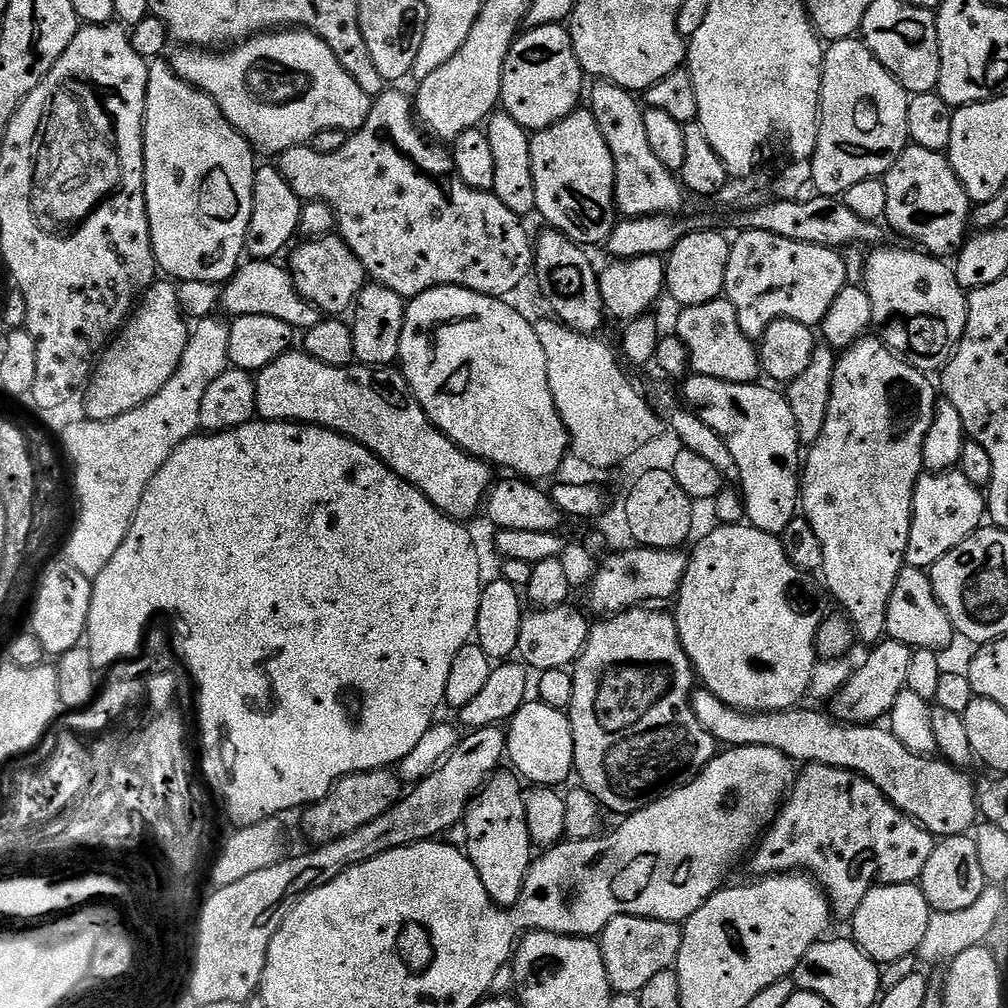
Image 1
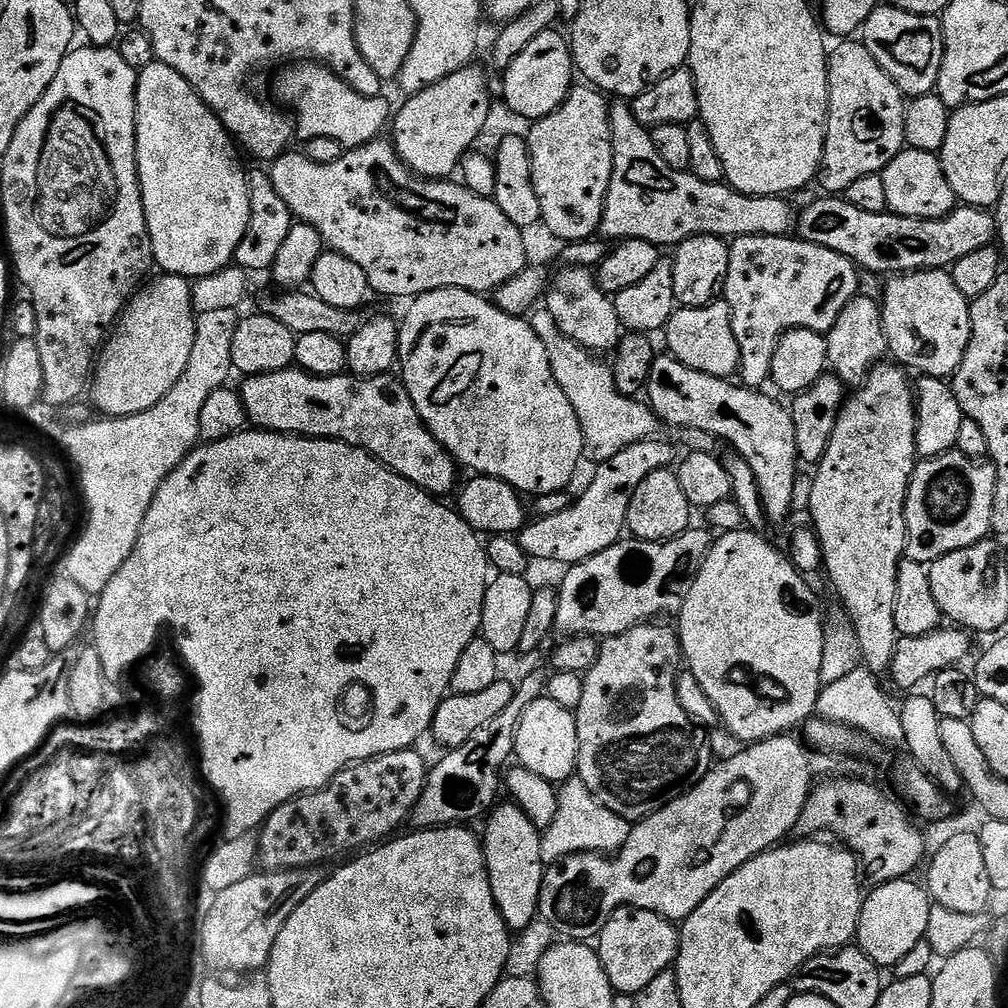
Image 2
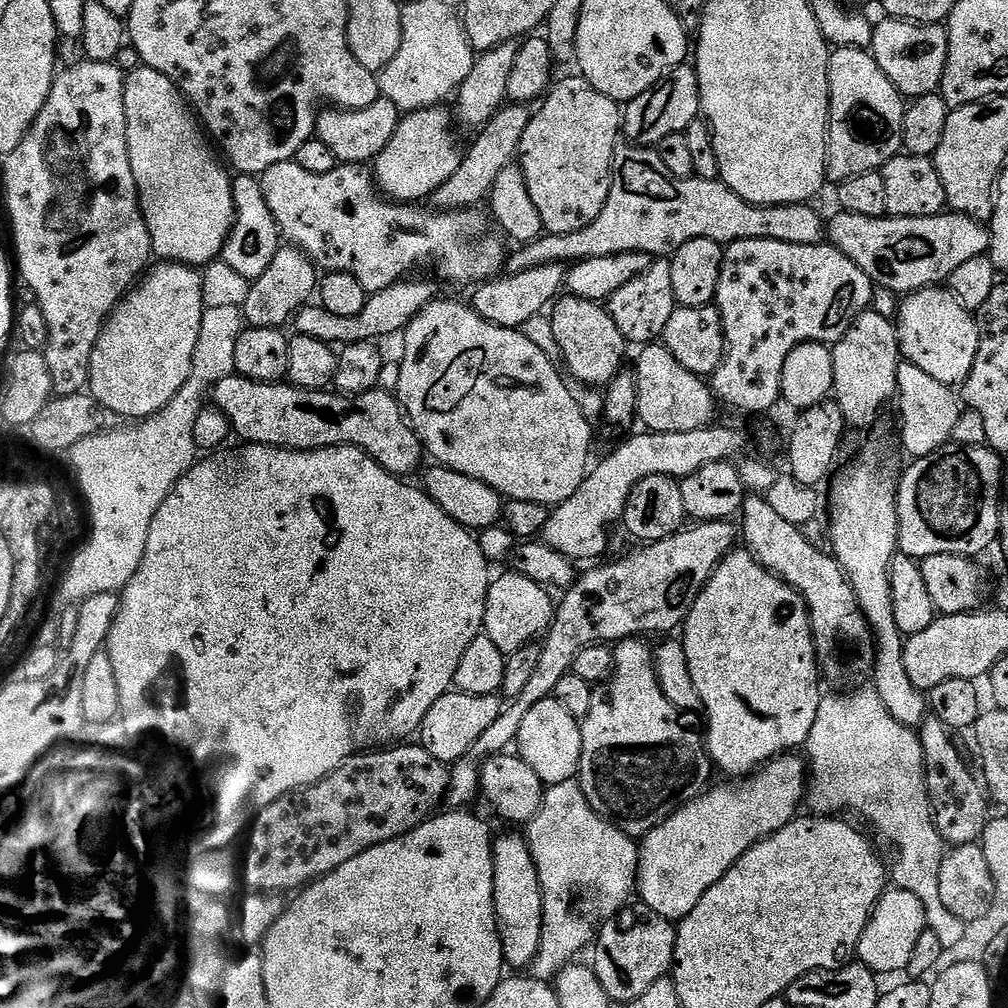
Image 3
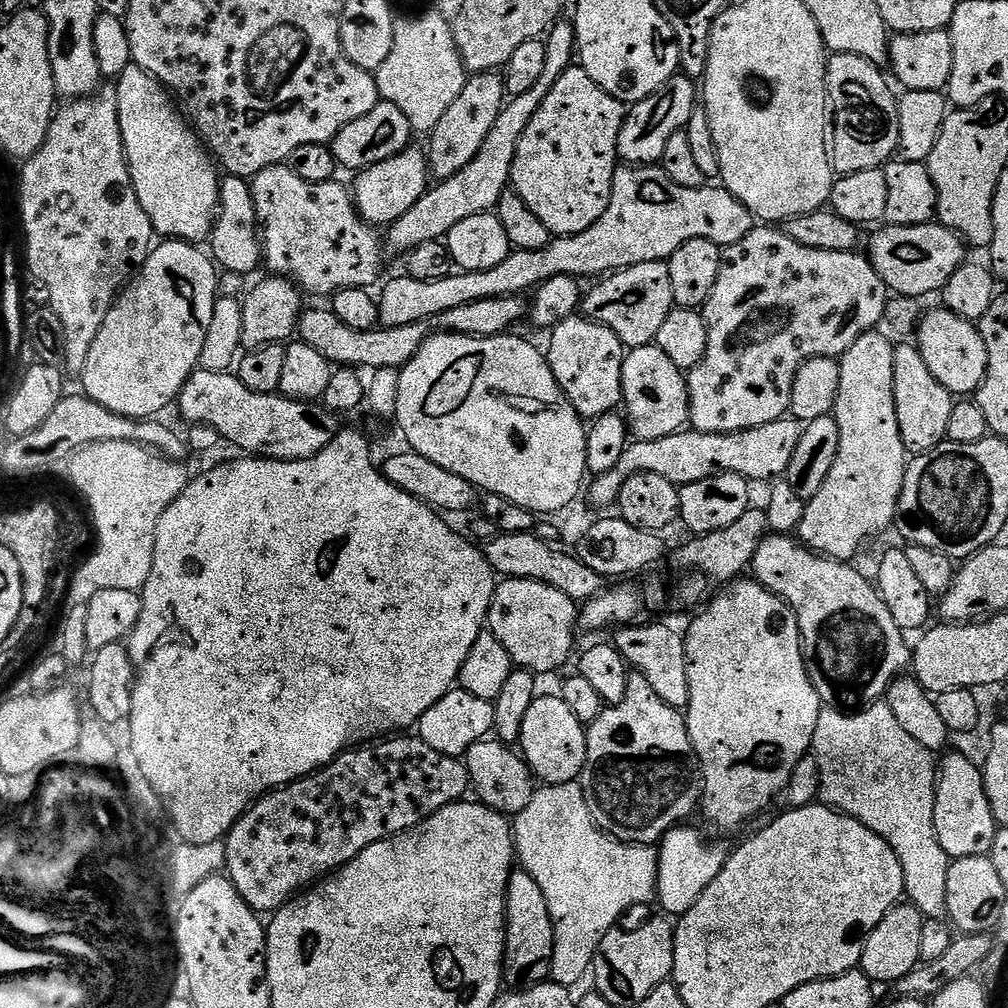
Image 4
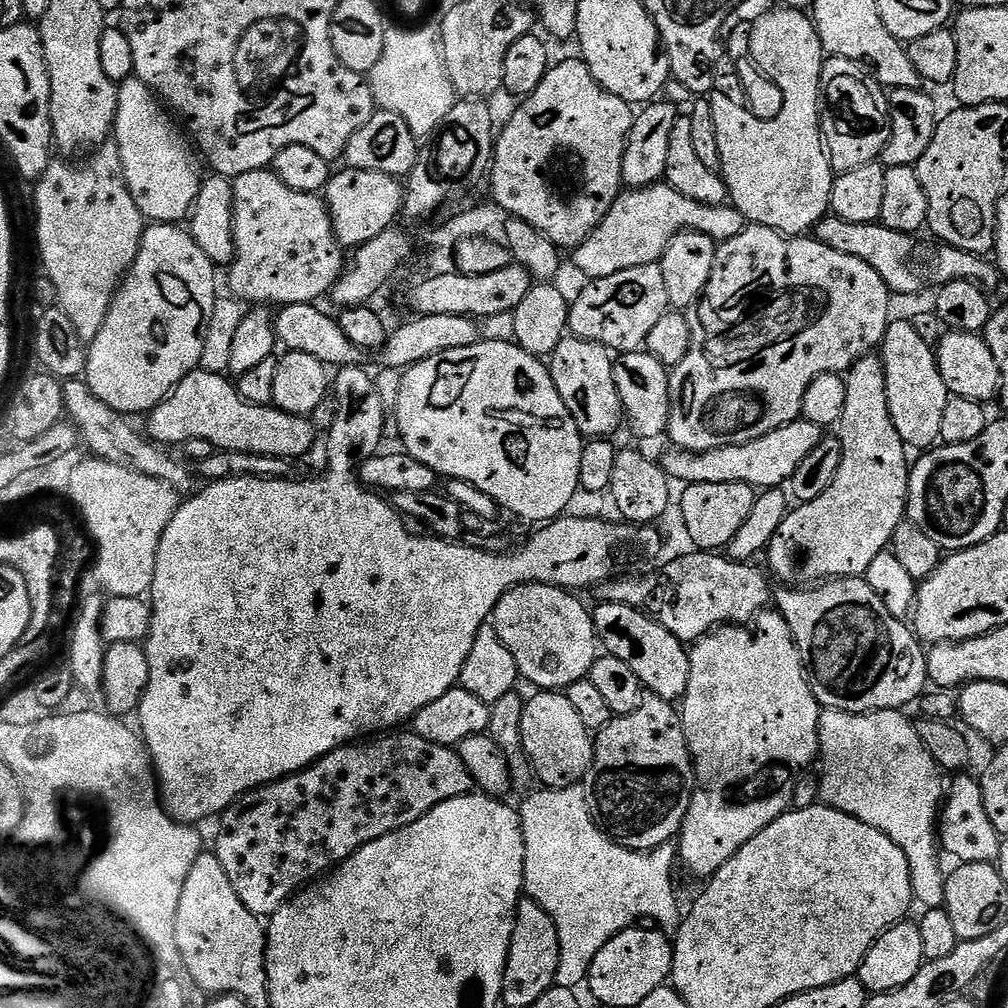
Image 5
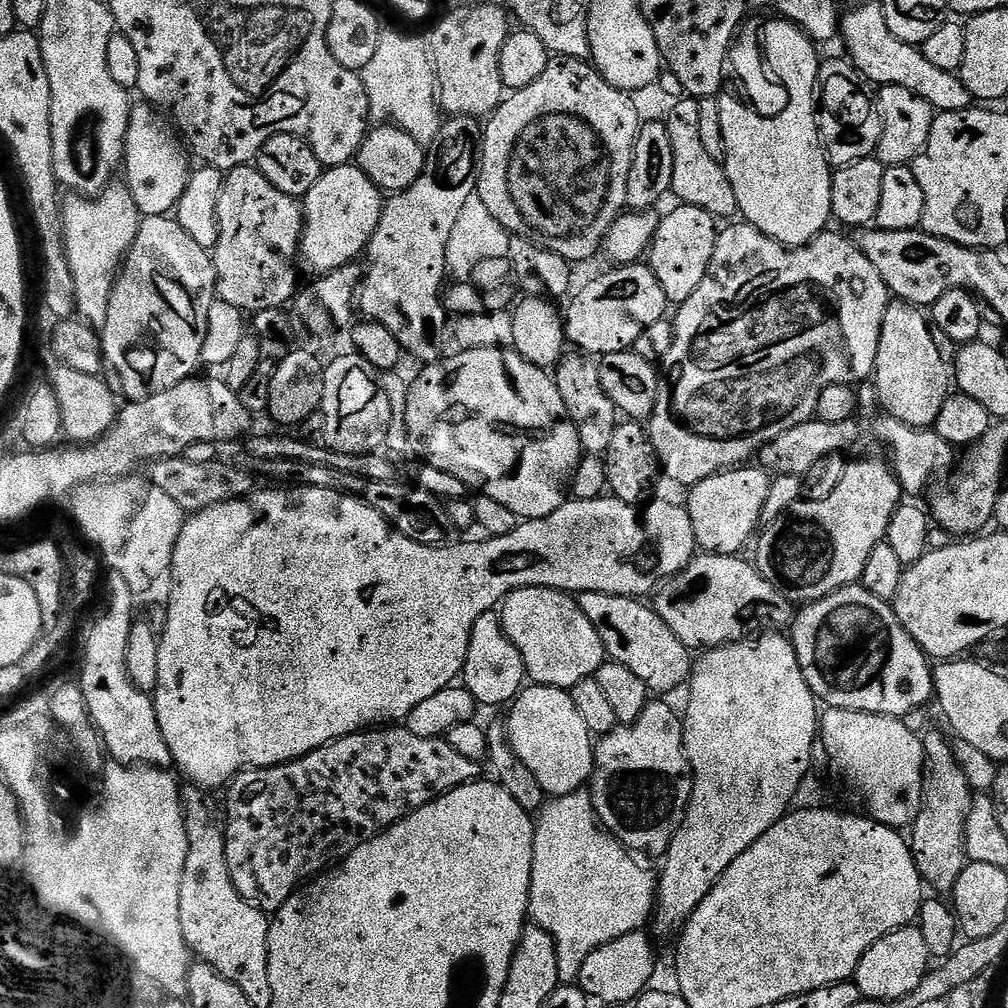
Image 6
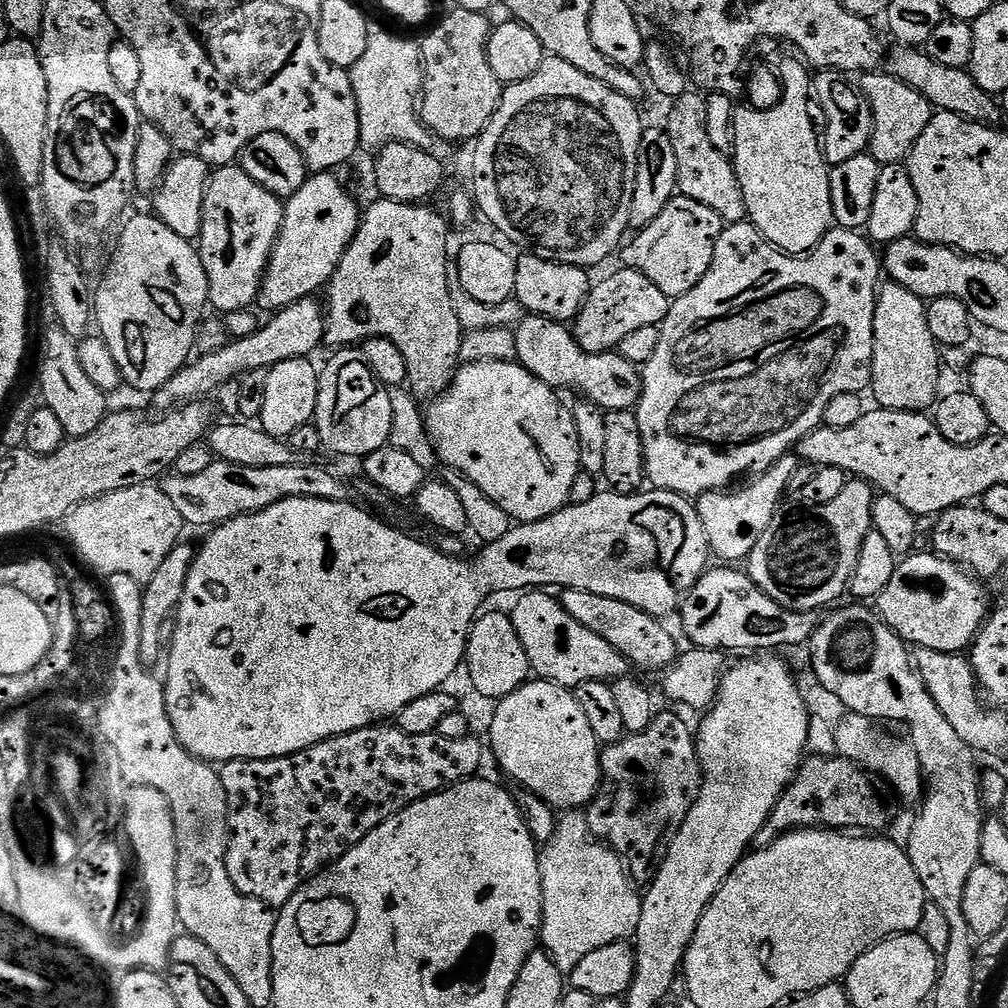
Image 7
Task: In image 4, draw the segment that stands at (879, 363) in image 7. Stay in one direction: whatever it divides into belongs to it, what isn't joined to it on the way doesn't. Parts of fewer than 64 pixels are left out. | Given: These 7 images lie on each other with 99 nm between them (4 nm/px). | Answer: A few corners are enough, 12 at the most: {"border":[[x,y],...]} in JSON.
{"border":[[912,342],[895,345],[894,402],[909,453],[948,440],[954,397]]}

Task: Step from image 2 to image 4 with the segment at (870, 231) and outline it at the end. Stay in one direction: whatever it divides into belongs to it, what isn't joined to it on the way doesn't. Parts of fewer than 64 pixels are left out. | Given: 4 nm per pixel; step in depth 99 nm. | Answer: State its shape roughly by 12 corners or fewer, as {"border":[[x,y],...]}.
{"border":[[939,222],[880,226],[866,255],[897,296],[943,293],[965,241]]}

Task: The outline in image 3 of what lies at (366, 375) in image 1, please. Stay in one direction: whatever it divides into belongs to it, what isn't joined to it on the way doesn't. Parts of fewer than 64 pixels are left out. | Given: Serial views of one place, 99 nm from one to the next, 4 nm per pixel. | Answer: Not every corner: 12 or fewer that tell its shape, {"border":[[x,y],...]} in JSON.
{"border":[[233,375],[210,396],[249,444],[353,444],[411,477],[423,444],[391,391]]}

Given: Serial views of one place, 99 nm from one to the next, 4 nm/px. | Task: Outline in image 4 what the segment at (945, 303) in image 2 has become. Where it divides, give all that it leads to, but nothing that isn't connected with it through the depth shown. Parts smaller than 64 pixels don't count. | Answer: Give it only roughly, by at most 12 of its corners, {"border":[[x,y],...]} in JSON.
{"border":[[948,308],[925,311],[914,343],[953,397],[986,378],[979,327]]}

